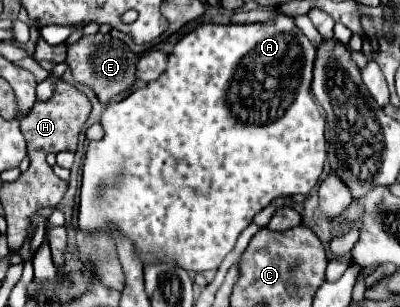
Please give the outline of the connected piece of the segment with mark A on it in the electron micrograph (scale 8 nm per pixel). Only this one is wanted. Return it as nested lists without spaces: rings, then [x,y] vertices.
[[[277,16],[265,24],[203,24],[193,32],[185,34],[169,54],[167,70],[147,86],[135,90],[131,96],[117,104],[107,104],[101,114],[101,126],[105,136],[97,142],[89,142],[87,156],[83,164],[83,184],[81,184],[81,202],[79,202],[79,230],[87,236],[107,234],[113,238],[113,228],[119,230],[123,238],[129,238],[135,246],[135,254],[143,264],[163,262],[181,266],[193,272],[215,270],[223,258],[233,250],[237,236],[251,224],[253,216],[263,210],[273,198],[287,194],[307,194],[319,180],[323,164],[327,158],[327,146],[323,138],[325,116],[321,114],[313,94],[311,94],[311,70],[315,60],[315,48],[293,26],[293,18]]]

